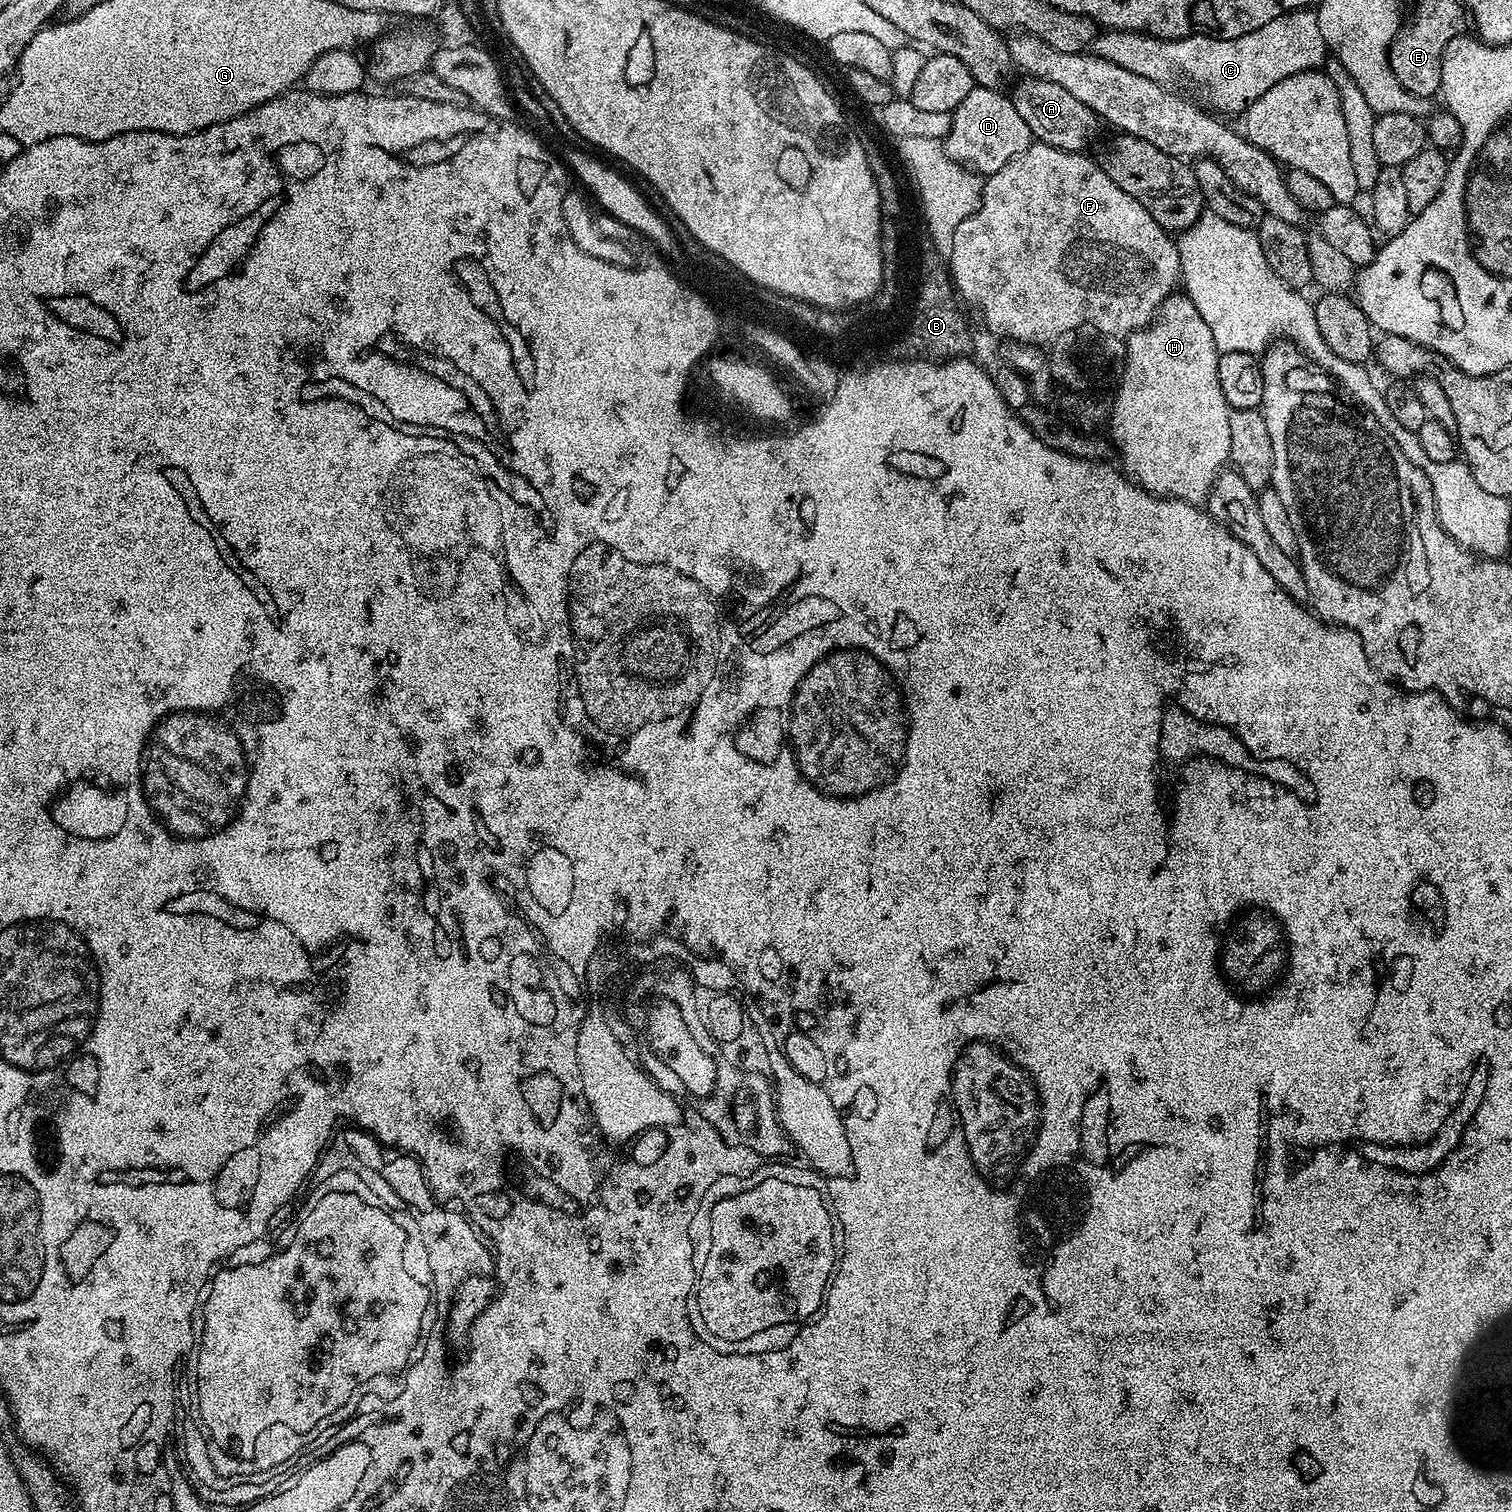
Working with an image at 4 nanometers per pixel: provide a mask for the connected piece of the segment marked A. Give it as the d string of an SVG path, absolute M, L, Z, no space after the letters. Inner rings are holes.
M1024 78L1024 81L1010 92L1010 99L1014 110L1018 110L1022 122L1030 126L1033 137L1039 143L1049 144L1058 150L1083 153L1084 148L1092 140L1092 131L1098 125L1098 117L1094 110L1080 102L1070 94L1065 87L1057 83L1042 81L1033 78Z

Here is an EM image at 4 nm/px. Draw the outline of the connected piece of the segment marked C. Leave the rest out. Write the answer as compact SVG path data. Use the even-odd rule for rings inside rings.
M1312 10L1287 12L1274 18L1274 22L1266 22L1266 26L1233 40L1221 40L1219 36L1207 34L1187 36L1181 40L1163 40L1146 32L1108 30L1097 35L1090 52L1134 74L1159 82L1185 76L1212 99L1214 107L1222 112L1237 114L1247 112L1251 104L1258 102L1258 98L1262 98L1270 86L1282 82L1282 78L1319 69L1326 60L1319 18Z

